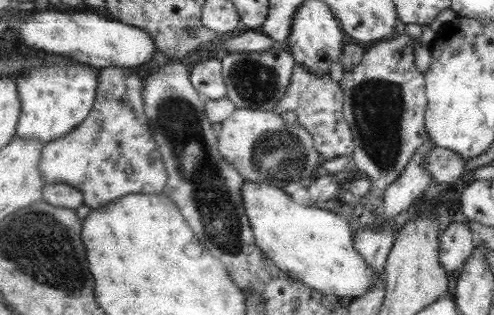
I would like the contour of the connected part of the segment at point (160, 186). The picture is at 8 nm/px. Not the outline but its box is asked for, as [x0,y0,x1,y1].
[42,66,168,210]

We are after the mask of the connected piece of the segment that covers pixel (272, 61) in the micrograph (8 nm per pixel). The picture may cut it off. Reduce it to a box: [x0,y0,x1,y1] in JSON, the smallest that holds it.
[223,51,297,110]

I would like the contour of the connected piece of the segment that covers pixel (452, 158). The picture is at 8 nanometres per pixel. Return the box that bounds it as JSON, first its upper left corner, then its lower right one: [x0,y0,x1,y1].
[426,147,467,185]

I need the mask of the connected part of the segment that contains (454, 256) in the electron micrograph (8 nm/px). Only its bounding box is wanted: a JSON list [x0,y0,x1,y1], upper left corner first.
[439,222,478,274]

